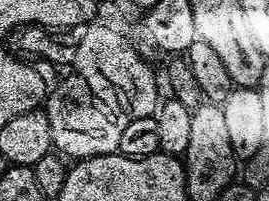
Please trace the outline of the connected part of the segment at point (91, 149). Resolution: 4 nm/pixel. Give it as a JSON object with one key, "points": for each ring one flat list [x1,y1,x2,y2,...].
{"points":[[92,23,76,45,77,54,70,66,72,74,46,97,55,152,68,159,117,152,122,143,122,130,134,119,156,113,156,77,143,55,108,25]]}

